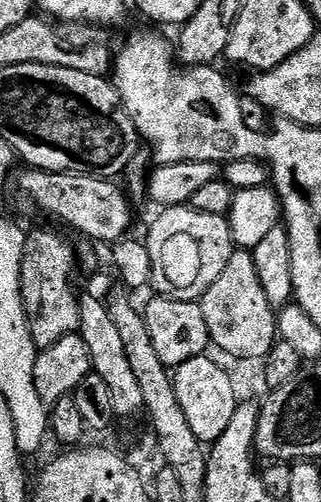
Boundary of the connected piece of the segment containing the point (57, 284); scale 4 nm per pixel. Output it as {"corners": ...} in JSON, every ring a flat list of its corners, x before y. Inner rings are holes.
{"corners":[[31,231,27,236,25,253,21,261,21,293,23,294,23,308,27,314,29,333,33,337,36,348,42,349,61,341,61,337,73,335,79,329,79,300,75,295,75,283,71,278,77,271,77,247,70,243,63,235,55,231]]}

